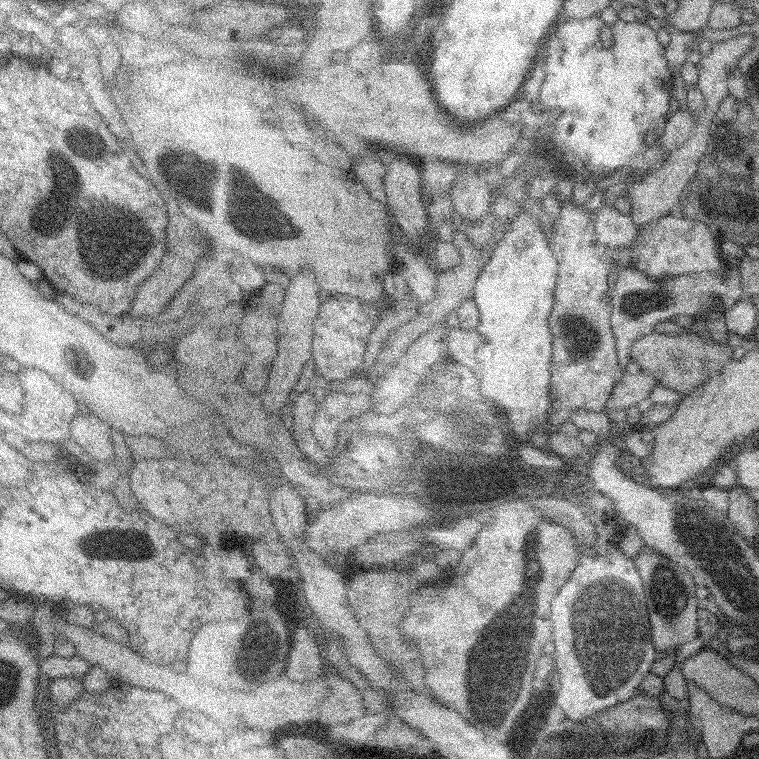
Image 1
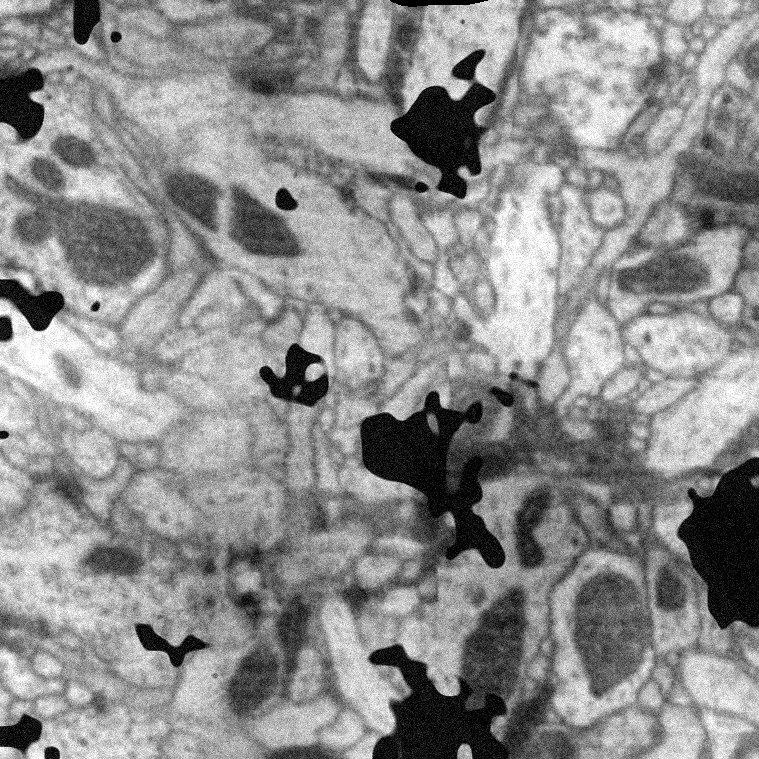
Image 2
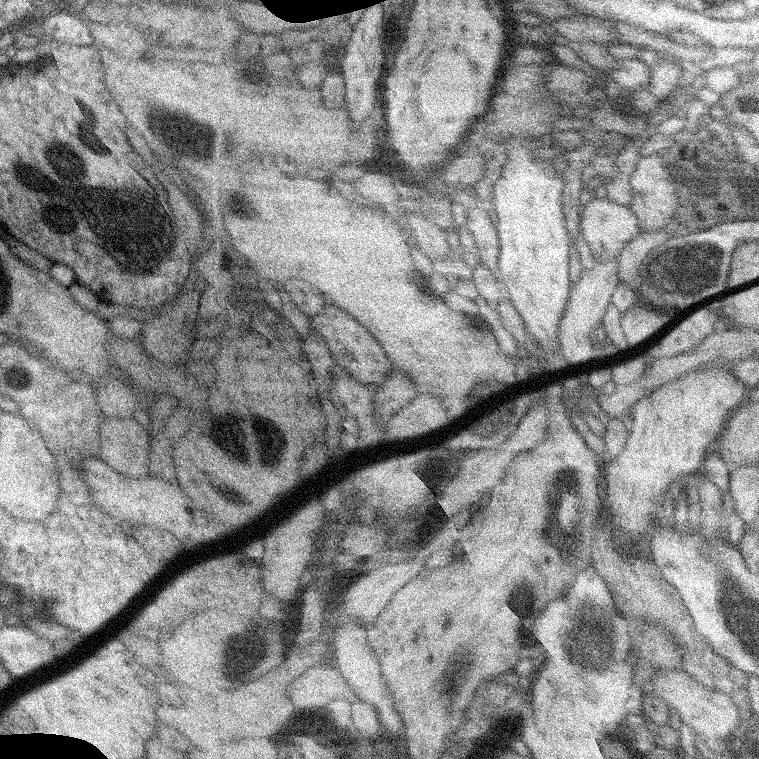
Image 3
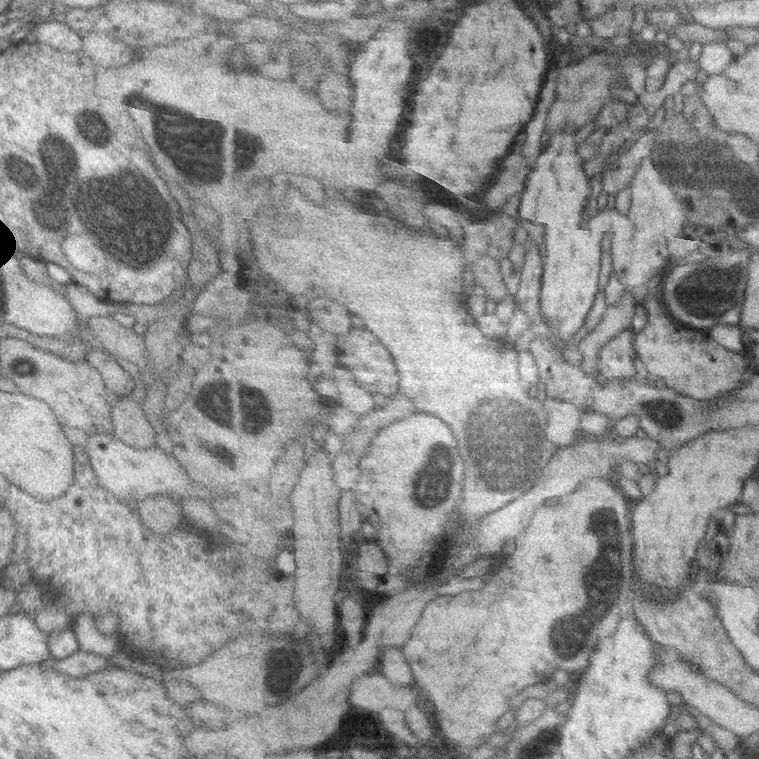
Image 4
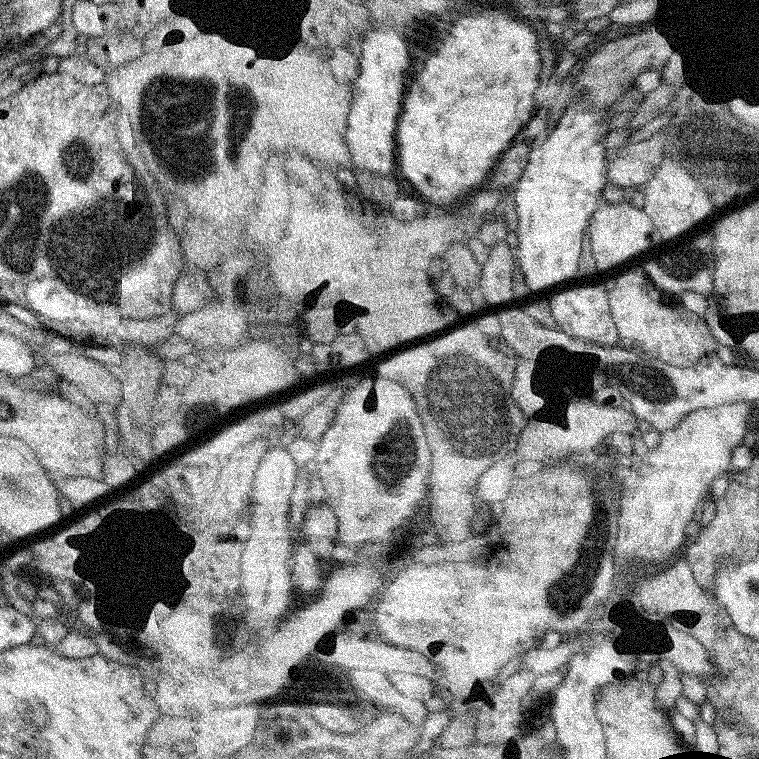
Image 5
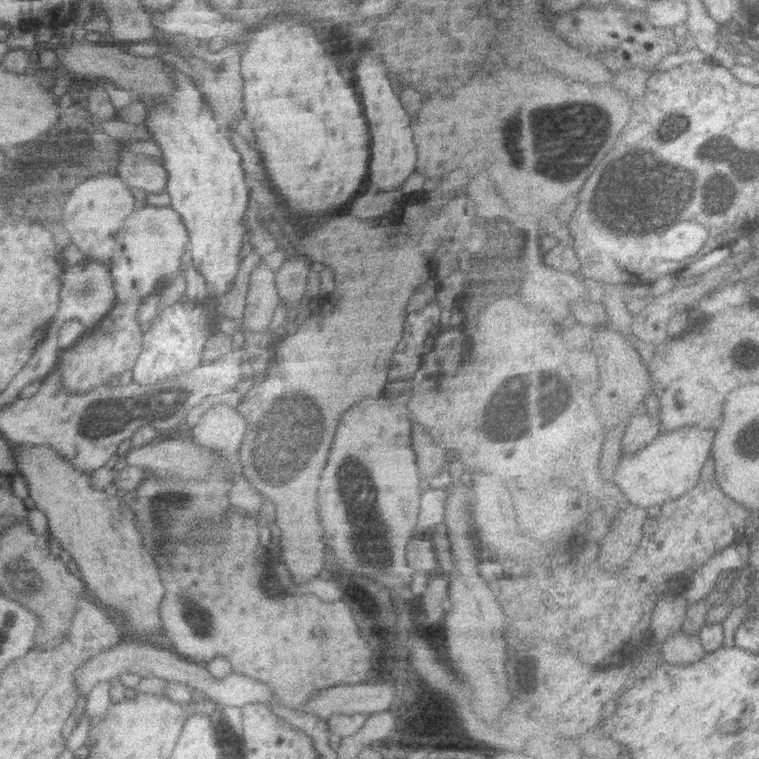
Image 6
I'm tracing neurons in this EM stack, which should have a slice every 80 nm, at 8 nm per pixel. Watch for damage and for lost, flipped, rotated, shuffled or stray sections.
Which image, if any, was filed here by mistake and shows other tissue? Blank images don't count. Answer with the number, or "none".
none

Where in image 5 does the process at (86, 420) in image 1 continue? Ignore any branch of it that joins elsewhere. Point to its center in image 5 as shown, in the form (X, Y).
(118, 471)

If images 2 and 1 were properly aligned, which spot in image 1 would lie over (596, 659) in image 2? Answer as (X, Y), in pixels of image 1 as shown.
(597, 662)

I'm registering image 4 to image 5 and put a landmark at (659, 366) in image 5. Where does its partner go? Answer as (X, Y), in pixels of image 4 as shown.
(678, 398)

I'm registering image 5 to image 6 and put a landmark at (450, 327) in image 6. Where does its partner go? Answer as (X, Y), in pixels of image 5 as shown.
(319, 359)

